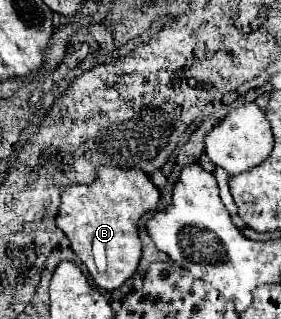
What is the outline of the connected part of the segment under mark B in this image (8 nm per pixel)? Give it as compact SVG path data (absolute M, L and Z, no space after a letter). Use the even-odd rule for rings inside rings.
M100 166L92 184L70 186L60 194L56 226L68 236L72 250L84 262L94 282L104 290L116 290L138 268L142 244L136 222L160 202L158 188L138 168Z

